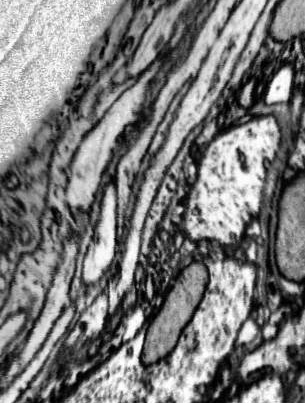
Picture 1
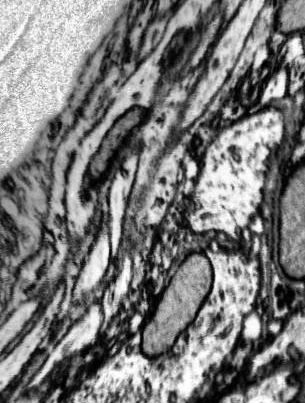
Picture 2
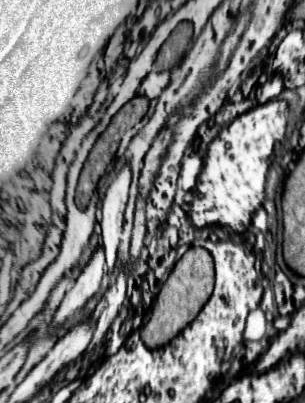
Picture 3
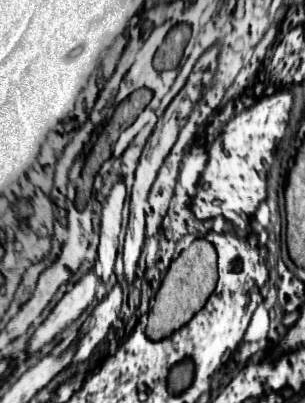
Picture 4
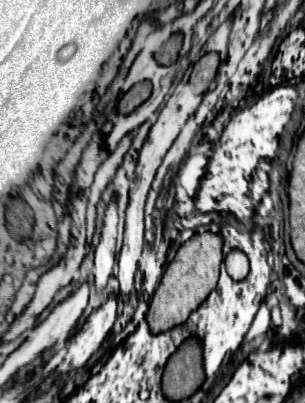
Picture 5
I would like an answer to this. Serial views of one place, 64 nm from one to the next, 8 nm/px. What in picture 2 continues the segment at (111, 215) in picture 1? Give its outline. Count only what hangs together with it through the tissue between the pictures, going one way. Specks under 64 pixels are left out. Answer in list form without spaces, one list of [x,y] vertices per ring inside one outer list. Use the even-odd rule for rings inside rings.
[[[104,212],[104,222],[98,228],[96,240],[90,248],[88,258],[82,264],[80,276],[74,286],[74,300],[80,302],[88,292],[96,290],[110,266],[110,236],[108,236],[108,212]]]

